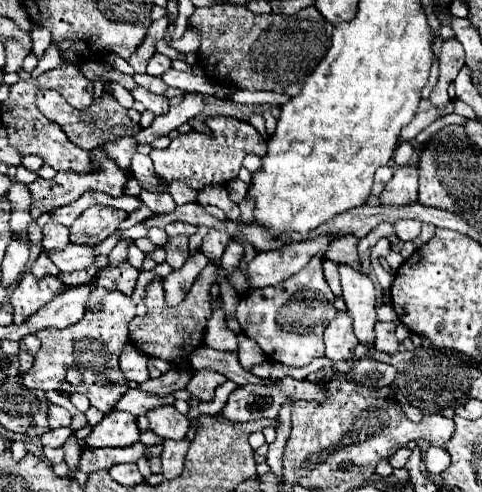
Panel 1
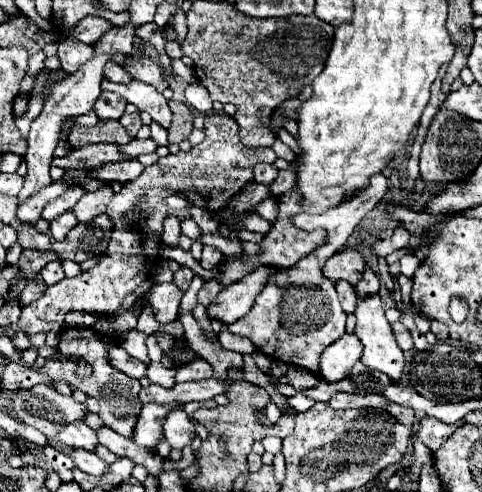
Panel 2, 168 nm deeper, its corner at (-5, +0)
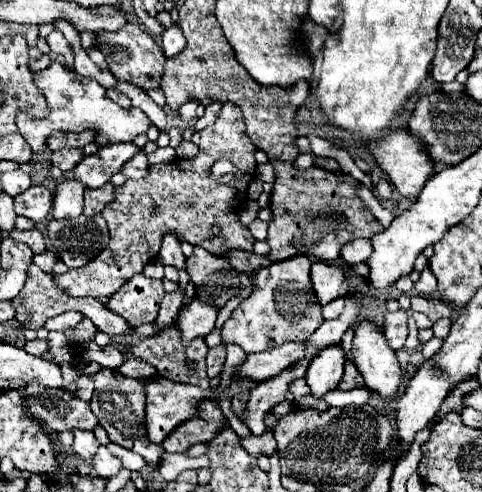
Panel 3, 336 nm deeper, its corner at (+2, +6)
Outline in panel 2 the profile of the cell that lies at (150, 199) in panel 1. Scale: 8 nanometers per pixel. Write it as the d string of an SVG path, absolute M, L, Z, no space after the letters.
M168 218L164 222L164 234L162 234L162 242L168 248L176 248L178 246L178 238L180 238L182 230L180 230L180 222L176 218Z

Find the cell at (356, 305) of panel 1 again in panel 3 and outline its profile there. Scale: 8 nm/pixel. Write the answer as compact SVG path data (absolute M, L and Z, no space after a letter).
M361 320L357 324L351 356L367 388L385 398L397 394L401 386L401 366L397 360L397 350L387 344L383 330L373 320Z

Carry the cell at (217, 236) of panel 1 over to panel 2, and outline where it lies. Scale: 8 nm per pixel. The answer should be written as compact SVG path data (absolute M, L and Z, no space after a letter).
M204 246L204 250L202 250L202 258L200 258L202 268L212 270L220 260L222 260L222 252L218 252L218 250L212 248L212 246Z

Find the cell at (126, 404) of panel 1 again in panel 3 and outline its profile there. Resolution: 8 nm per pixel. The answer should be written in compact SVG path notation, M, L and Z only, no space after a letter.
M285 344L281 348L273 348L269 352L257 352L257 356L249 354L243 364L239 364L233 372L245 372L245 376L253 376L253 380L267 380L287 368L291 362L301 360L305 356L305 344Z

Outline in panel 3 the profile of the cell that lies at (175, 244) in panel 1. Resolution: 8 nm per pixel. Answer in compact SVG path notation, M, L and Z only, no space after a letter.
M177 288L177 290L171 292L171 294L165 294L165 298L163 298L163 302L161 302L159 316L157 316L159 330L163 330L165 326L171 326L171 324L173 324L173 318L177 316L181 304L183 304L183 292L181 292L181 288Z

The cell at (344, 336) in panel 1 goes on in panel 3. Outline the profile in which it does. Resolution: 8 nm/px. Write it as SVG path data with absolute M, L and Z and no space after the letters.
M333 344L321 350L309 364L305 380L311 388L311 394L321 398L325 392L335 390L343 376L345 364L345 350L341 344Z

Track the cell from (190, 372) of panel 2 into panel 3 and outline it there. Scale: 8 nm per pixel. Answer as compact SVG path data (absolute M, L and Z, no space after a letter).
M219 344L219 346L215 346L215 348L209 348L209 354L207 354L207 358L205 358L209 378L215 378L215 376L221 372L223 362L225 362L225 348L223 348L223 344Z

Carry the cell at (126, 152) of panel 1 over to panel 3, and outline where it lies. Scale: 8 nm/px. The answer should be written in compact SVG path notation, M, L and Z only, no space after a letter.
M63 148L63 150L57 150L51 154L49 162L57 168L61 168L63 172L65 170L71 170L75 164L79 164L83 160L83 148Z

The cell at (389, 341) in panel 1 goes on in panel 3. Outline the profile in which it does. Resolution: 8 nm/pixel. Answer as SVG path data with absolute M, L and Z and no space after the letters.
M403 310L389 312L383 320L383 332L391 348L401 350L407 340L407 314Z

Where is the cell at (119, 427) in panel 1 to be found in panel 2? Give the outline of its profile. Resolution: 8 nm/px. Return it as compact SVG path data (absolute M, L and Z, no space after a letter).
M146 404L142 408L142 414L138 418L136 424L136 434L132 436L132 440L140 446L146 446L150 450L156 448L156 444L164 438L164 418L172 412L170 406L166 404Z

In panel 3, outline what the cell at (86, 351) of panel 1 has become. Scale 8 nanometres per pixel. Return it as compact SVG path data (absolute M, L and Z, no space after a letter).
M101 368L99 372L87 374L95 382L95 394L91 398L91 410L99 418L99 424L107 430L111 442L141 454L149 464L157 466L163 448L159 444L151 444L145 436L145 390L143 384L135 378L123 376L119 372Z

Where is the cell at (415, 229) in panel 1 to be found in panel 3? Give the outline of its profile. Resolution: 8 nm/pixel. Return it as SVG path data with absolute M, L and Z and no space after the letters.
M357 238L349 244L343 246L341 250L341 256L345 258L347 264L359 264L359 262L365 262L365 258L369 258L373 252L373 246L371 246L371 240L369 238Z

